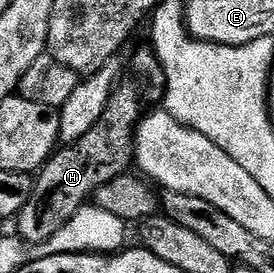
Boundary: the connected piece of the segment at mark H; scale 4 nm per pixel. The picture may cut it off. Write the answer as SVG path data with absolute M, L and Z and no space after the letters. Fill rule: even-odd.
M155 48L138 49L128 66L126 64L126 78L121 79L113 90L101 120L81 140L57 151L40 169L32 185L30 202L26 202L18 217L19 239L35 246L54 238L54 234L58 234L58 230L62 230L62 226L95 197L99 188L125 175L136 159L136 129L140 127L140 121L163 105L167 92L168 79Z

